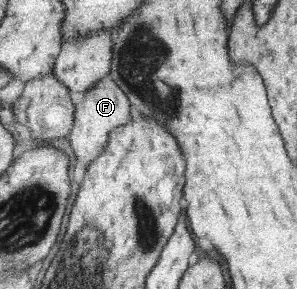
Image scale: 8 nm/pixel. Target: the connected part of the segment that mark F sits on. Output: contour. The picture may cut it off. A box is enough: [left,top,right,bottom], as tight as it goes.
[69,75,132,167]

